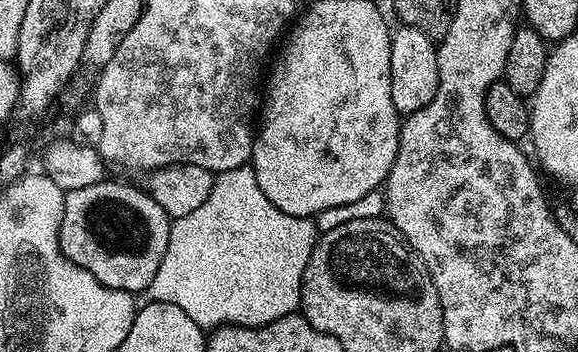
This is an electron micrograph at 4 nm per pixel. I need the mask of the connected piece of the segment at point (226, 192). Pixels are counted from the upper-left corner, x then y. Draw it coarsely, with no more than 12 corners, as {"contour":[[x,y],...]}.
{"contour":[[254,168],[172,220],[148,301],[204,330],[298,313],[314,219]]}

